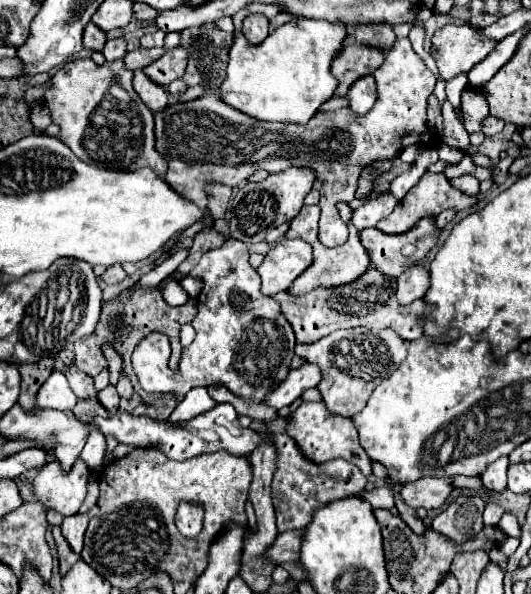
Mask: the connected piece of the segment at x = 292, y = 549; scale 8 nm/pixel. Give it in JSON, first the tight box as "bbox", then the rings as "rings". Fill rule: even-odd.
{"bbox":[265,531,301,565],"rings":[[[285,531],[279,533],[273,545],[265,551],[265,557],[273,565],[281,565],[285,561],[297,561],[301,549],[301,531]]]}

